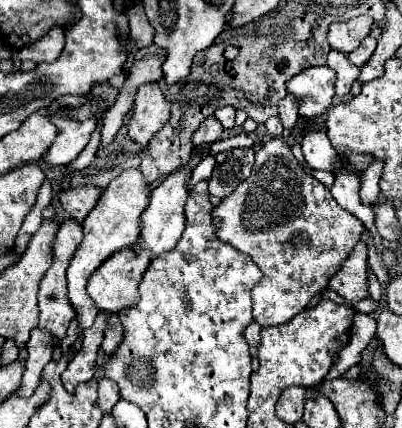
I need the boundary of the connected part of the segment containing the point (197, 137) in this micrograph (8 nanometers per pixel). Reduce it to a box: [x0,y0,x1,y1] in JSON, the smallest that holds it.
[192,117,224,149]

